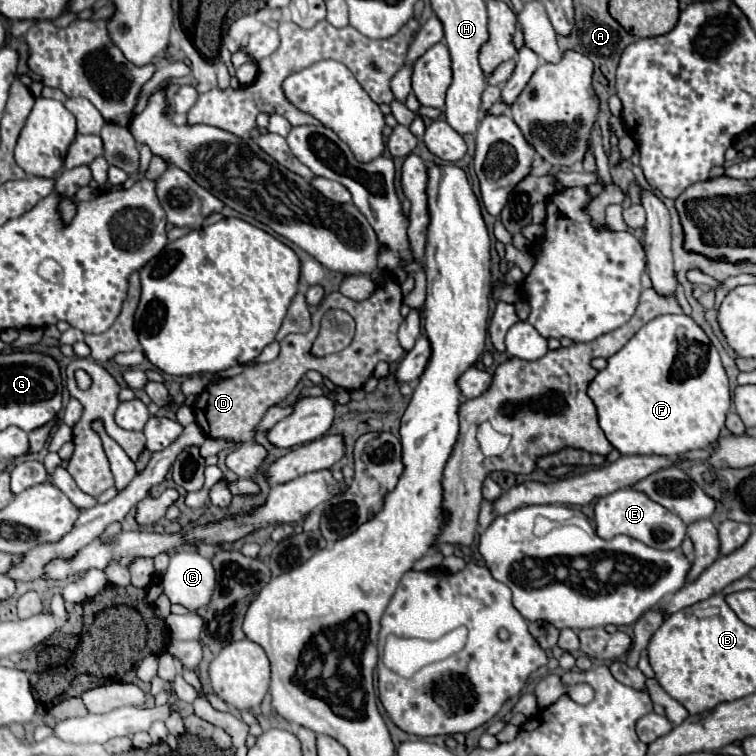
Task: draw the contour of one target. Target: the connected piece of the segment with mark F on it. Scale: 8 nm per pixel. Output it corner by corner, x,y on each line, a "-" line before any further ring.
685,313
659,315
643,325
619,353
607,359
607,369
599,371
587,393
597,407
601,429
621,455
677,457
691,449
705,449
719,437
731,405
729,379
719,351
693,317

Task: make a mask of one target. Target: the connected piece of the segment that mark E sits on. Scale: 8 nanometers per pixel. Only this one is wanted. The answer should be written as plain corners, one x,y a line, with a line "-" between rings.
619,489
611,495
601,497
595,505
595,523
597,535
603,539
611,539
615,535
629,535
655,549
679,549
687,531
687,525
679,515
651,501
645,493
633,489

